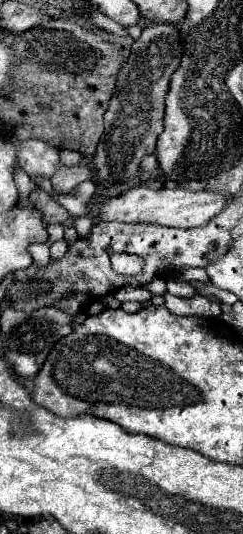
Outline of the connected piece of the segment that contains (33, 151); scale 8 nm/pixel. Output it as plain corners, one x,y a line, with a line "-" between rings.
29,139
29,141
17,141
21,147
19,153
19,167
31,175
31,177
47,177
51,179
59,167
59,151
55,147
51,147
49,143
37,141
37,139

